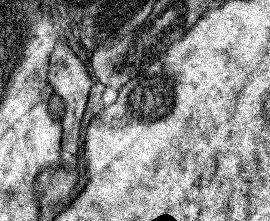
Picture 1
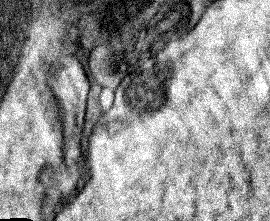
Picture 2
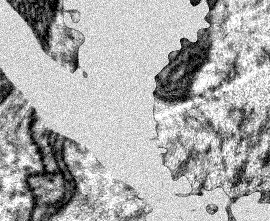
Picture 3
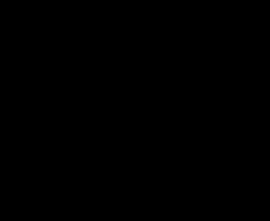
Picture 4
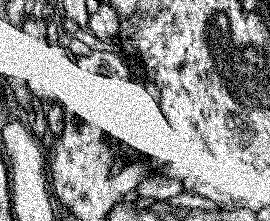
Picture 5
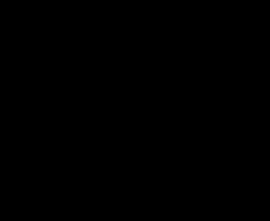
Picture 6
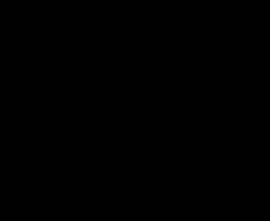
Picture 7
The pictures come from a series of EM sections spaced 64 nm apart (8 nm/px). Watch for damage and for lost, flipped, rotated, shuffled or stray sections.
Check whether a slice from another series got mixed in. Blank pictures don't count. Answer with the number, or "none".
5

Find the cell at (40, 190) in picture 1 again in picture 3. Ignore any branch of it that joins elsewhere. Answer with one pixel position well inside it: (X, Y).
(48, 188)

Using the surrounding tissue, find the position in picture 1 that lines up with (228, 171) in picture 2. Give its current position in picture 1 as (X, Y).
(228, 172)

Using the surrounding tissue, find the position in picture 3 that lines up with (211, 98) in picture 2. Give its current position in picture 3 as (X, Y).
(234, 88)

